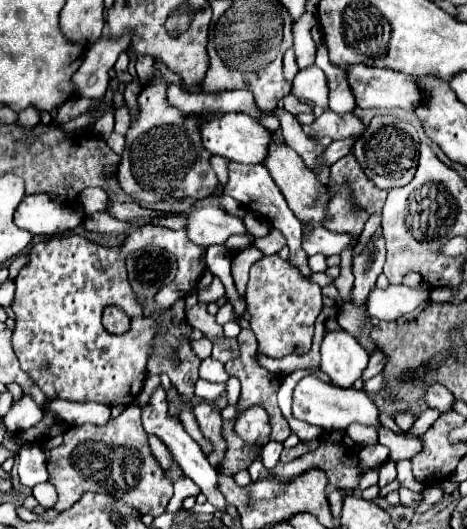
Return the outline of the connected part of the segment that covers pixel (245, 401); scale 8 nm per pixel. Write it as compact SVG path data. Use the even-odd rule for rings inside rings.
M242 328L242 332L238 334L236 340L238 340L240 356L234 358L234 360L230 360L230 362L226 362L226 372L228 372L230 376L238 376L238 380L240 380L240 384L242 384L242 392L240 392L240 397L237 402L238 410L240 410L240 414L242 414L242 412L244 412L248 406L252 406L252 404L264 406L264 408L268 410L268 414L270 414L270 426L272 426L272 434L270 434L268 440L264 440L264 442L270 442L270 440L284 442L284 440L290 436L290 426L288 426L286 418L282 416L282 412L280 412L280 408L278 408L278 402L276 402L280 378L276 378L274 374L270 374L268 370L264 370L264 368L260 368L260 366L256 364L256 354L254 354L254 352L258 352L258 346L256 346L254 332L252 332L250 328Z

